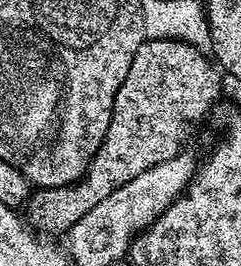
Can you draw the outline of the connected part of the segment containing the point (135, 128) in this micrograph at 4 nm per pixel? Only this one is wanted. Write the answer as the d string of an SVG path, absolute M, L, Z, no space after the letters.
M155 39L154 41L145 40L139 47L139 51L135 51L135 59L131 59L131 71L127 71L127 79L123 79L123 83L119 87L119 91L115 95L115 103L111 111L111 123L107 127L107 135L103 139L103 143L99 147L97 154L93 156L93 162L89 164L89 170L85 172L84 177L80 181L74 181L72 185L64 185L63 187L55 187L54 189L37 189L30 196L27 202L27 210L29 209L29 217L27 221L30 226L38 234L48 235L50 238L57 239L68 234L71 227L75 227L75 223L79 223L79 219L83 219L83 215L87 215L87 211L91 211L91 207L103 203L103 199L107 199L107 195L111 195L111 191L115 191L119 187L123 187L123 183L131 183L131 179L135 179L135 175L143 175L143 171L147 171L151 167L155 167L159 163L167 163L175 154L186 148L189 132L193 129L193 124L201 120L209 113L209 108L216 103L221 97L221 77L223 73L220 68L202 50L196 49L195 46L189 45L186 41L172 41L171 39Z

